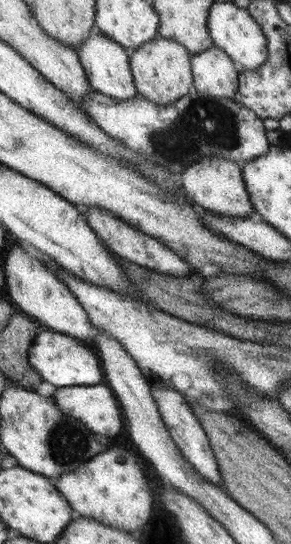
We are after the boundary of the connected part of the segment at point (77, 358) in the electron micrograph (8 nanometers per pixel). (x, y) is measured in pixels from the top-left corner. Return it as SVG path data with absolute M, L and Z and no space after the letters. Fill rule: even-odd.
M43 329L33 341L29 361L33 368L41 374L44 382L56 388L72 387L72 385L98 385L104 379L100 360L92 351L80 343L80 340L54 330Z

